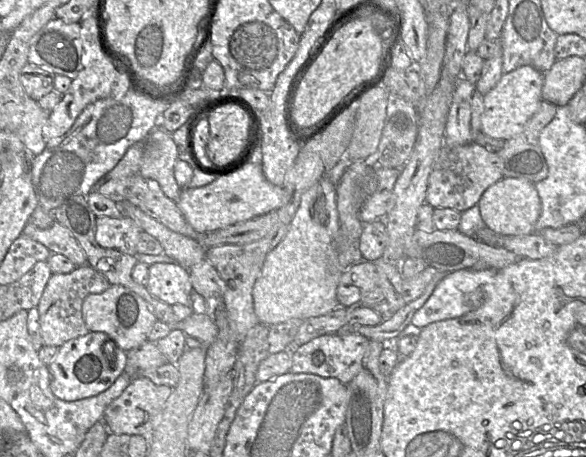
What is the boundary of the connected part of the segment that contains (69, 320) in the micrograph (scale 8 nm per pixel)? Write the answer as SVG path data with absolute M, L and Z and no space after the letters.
M87 264L76 267L72 272L67 274L52 274L37 306L43 345L59 348L69 340L86 335L89 330L83 320L83 301L88 295L103 293L109 286L110 284L107 279Z

